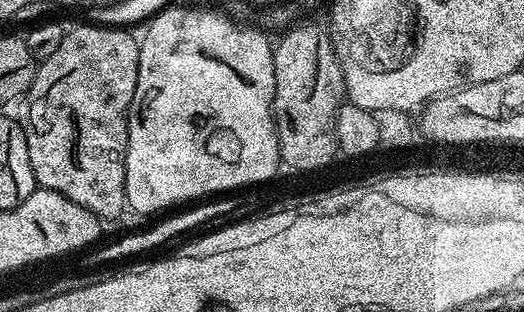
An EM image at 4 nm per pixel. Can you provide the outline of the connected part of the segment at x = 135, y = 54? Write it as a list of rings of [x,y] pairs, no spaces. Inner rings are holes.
[[[86,25],[87,27],[71,27],[67,36],[61,41],[61,46],[56,49],[48,59],[38,64],[35,80],[25,96],[27,108],[21,114],[25,141],[29,149],[29,165],[35,174],[35,182],[42,190],[56,191],[69,201],[77,201],[85,209],[89,209],[100,220],[115,219],[127,207],[127,118],[133,105],[133,93],[137,89],[137,69],[139,68],[139,39],[131,36],[130,30],[120,29],[118,26]]]

